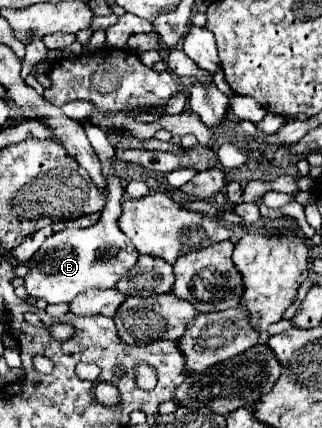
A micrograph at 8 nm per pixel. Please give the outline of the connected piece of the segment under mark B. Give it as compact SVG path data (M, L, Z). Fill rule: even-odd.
M86 123L84 129L94 151L100 155L102 173L108 181L108 201L96 225L86 229L64 229L60 233L54 233L42 243L42 247L26 263L28 275L24 277L24 289L28 291L30 297L44 299L46 303L70 303L78 293L86 289L112 289L114 281L126 275L134 267L134 261L138 259L138 251L124 245L124 233L118 229L118 223L116 223L118 213L122 211L120 203L124 199L124 187L114 169L116 151L106 139L106 135L102 133L102 129L90 123Z

